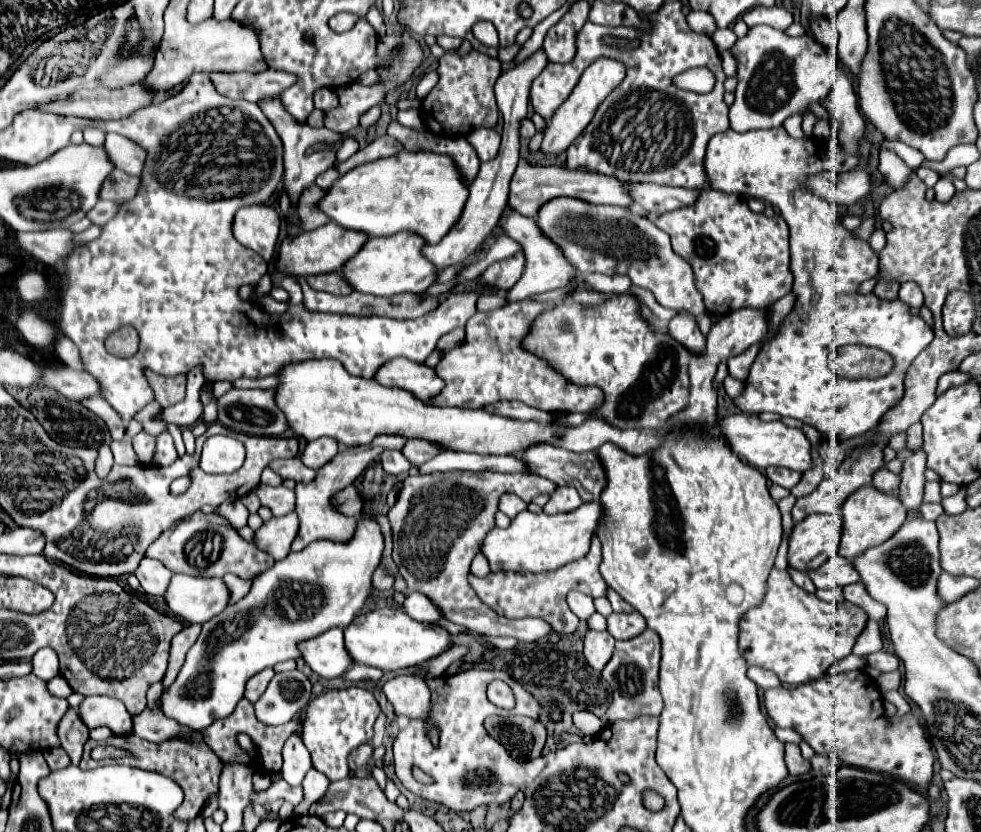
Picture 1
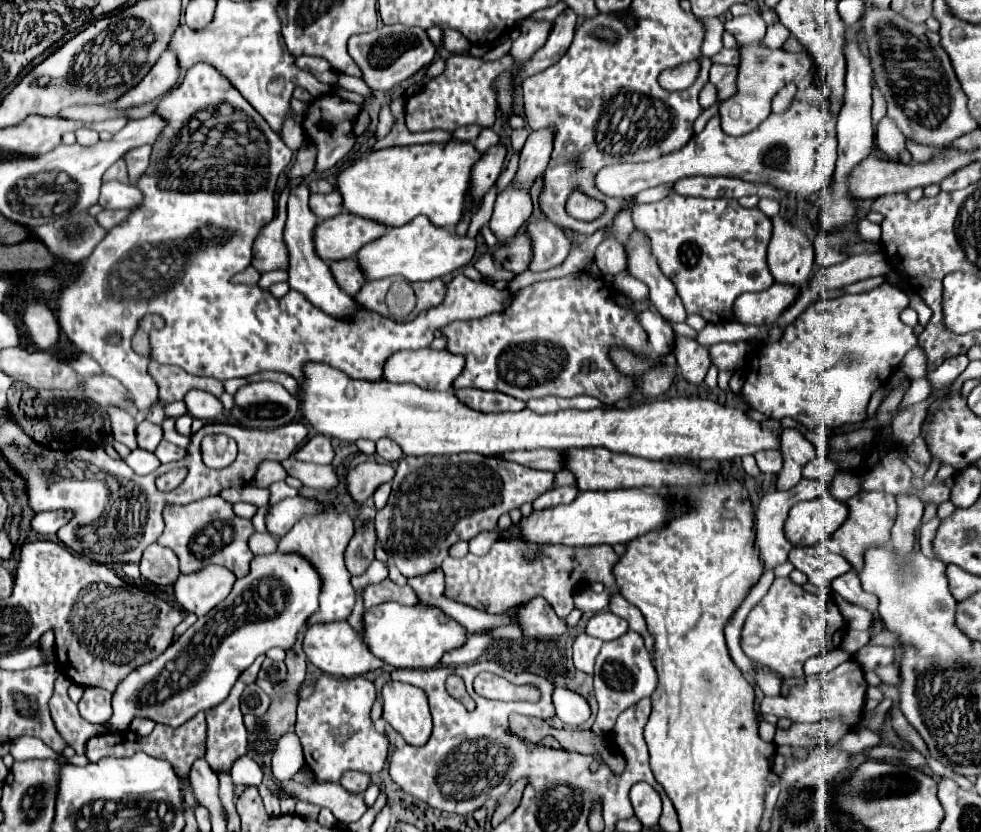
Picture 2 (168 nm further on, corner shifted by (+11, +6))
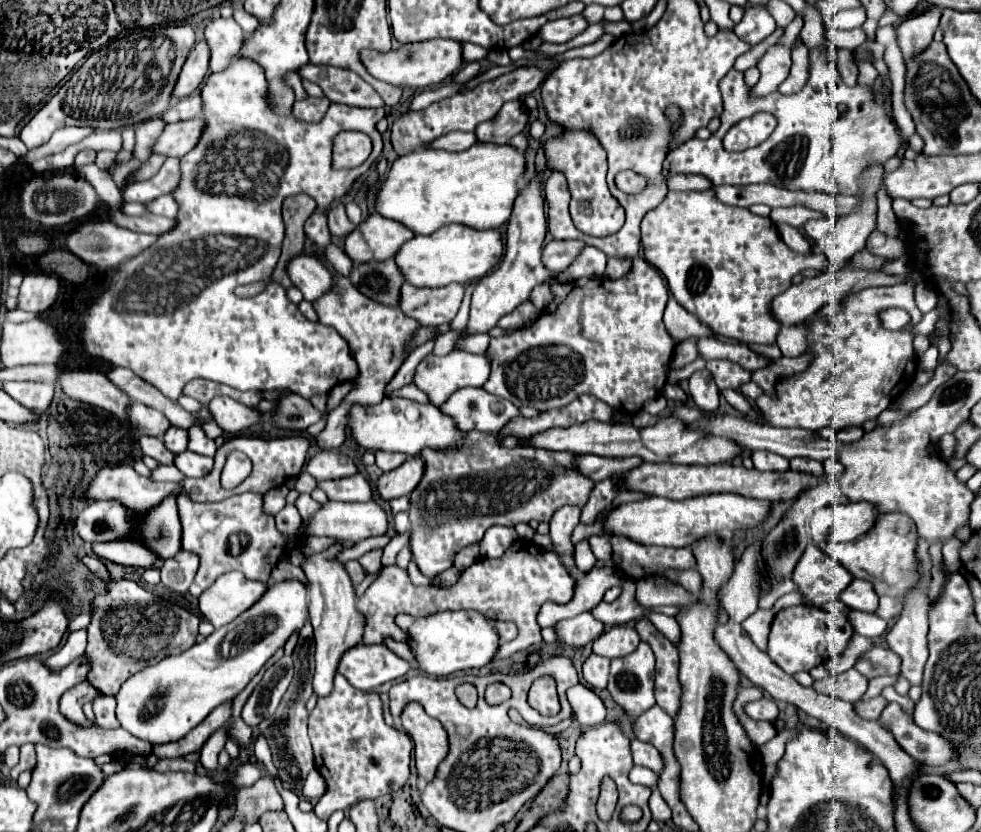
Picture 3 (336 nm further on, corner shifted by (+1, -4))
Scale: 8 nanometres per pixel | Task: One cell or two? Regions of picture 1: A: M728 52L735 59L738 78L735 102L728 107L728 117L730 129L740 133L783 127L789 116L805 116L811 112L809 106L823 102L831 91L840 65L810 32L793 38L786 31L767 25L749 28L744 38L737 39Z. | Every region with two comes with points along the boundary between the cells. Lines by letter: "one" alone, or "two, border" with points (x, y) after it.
A: one

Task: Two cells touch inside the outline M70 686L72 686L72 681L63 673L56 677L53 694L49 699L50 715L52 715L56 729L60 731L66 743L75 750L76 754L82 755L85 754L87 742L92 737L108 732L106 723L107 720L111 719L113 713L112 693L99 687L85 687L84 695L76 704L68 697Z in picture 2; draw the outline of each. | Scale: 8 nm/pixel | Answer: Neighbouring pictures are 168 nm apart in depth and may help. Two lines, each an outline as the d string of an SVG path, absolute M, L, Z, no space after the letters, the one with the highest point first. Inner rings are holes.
M61 673L56 677L53 694L49 699L50 715L56 729L60 731L66 743L78 755L85 754L87 742L92 737L108 732L108 726L87 722L82 718L77 704L68 697L72 681Z
M85 687L83 694L77 704L82 718L90 723L106 725L113 713L112 693L99 687Z

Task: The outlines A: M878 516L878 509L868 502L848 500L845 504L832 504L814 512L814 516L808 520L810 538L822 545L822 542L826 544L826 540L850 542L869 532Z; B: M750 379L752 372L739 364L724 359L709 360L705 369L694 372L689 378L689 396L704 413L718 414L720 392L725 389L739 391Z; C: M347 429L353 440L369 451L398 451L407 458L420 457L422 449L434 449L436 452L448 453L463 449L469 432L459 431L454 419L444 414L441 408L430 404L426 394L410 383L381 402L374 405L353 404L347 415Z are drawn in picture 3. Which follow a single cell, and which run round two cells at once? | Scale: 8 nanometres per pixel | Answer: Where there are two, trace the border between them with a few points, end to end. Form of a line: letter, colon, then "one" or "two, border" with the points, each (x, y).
A: one
B: two, border (705, 369), (710, 372), (714, 385), (720, 391)
C: two, border (390, 396), (408, 397), (416, 401), (428, 403)

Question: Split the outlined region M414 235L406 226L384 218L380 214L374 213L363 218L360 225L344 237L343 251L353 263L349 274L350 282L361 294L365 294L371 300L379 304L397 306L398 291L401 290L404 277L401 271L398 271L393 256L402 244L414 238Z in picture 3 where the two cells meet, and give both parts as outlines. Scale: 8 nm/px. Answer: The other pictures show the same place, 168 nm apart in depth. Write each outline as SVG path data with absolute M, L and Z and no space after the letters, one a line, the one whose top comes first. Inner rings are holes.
M374 213L363 218L358 227L347 233L343 251L353 265L383 261L393 258L402 244L414 235L406 226Z
M393 258L353 265L349 274L355 288L379 304L397 306L404 277Z

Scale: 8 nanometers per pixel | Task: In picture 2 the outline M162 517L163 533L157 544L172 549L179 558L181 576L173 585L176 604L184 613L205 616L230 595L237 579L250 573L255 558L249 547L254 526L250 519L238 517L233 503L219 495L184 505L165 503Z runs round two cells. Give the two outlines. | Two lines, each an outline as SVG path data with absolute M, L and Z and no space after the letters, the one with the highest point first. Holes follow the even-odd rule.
M207 496L184 505L165 503L162 517L163 533L157 544L167 546L178 556L181 575L193 574L211 564L228 567L237 579L250 573L255 558L249 547L250 538L255 533L254 526L250 519L238 517L233 503L224 497Z
M219 564L205 566L193 574L181 575L173 585L176 604L184 613L205 616L230 595L236 581L235 574Z

